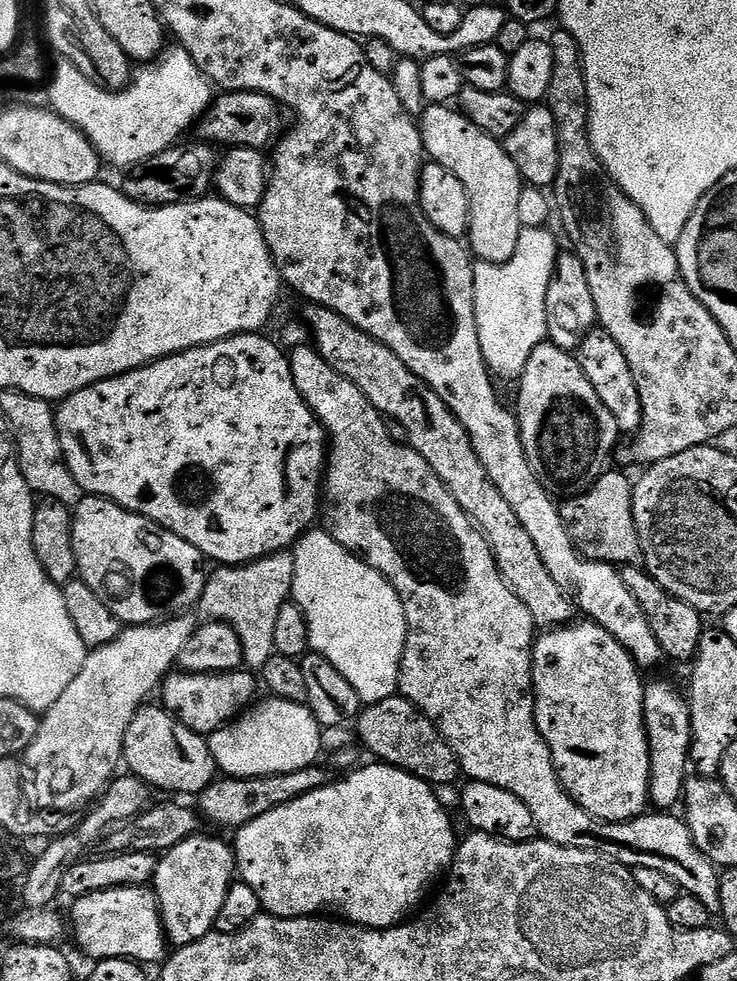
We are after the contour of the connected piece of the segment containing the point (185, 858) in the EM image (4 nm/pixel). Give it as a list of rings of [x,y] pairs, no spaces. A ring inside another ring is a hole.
[[[197,834],[178,842],[178,846],[168,849],[156,862],[151,887],[160,907],[164,935],[173,949],[190,946],[214,931],[222,902],[238,876],[233,845],[204,835]]]

